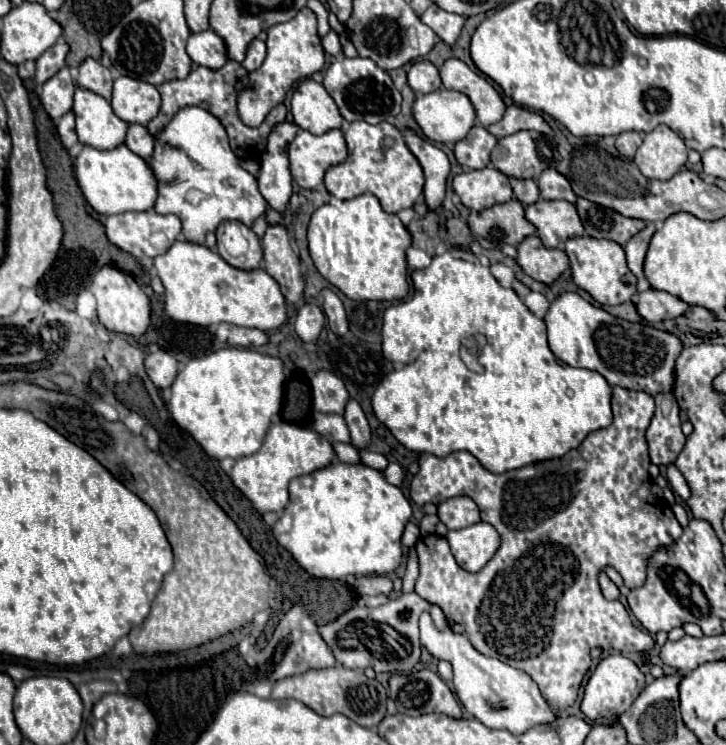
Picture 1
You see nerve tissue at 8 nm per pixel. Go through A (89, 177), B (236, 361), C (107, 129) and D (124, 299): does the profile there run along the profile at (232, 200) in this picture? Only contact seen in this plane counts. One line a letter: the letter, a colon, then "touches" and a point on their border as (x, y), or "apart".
A: touches (155, 183)
B: apart
C: apart
D: apart

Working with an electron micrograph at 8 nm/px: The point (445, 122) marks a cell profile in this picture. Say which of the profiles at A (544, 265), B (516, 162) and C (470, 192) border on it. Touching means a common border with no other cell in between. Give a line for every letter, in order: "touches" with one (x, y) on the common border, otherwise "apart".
A: apart
B: apart
C: apart

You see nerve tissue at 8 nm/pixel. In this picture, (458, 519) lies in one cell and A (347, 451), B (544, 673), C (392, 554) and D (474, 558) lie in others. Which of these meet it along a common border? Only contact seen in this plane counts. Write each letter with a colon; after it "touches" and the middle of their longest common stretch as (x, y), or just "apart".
A: apart
B: touches (466, 496)
C: apart
D: touches (465, 526)

